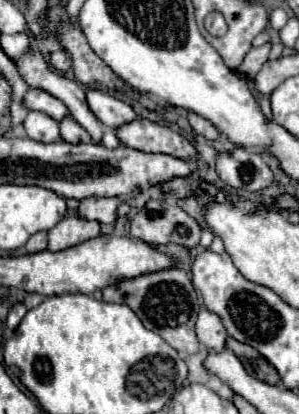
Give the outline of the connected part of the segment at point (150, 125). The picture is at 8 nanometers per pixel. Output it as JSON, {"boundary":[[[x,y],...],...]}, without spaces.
{"boundary":[[[135,118],[117,130],[117,138],[129,146],[137,148],[141,152],[161,152],[161,154],[173,154],[175,158],[189,158],[189,162],[197,162],[197,150],[189,140],[185,140],[181,134],[173,132],[167,126],[161,126],[157,122],[151,122],[147,118]]]}

